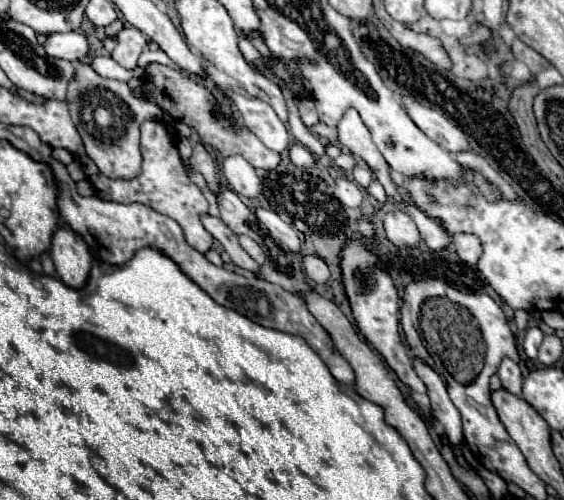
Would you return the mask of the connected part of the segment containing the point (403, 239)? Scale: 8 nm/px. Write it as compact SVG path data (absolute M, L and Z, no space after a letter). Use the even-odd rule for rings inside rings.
M392 209L384 215L384 229L388 239L398 247L412 247L420 241L414 221L402 209Z

